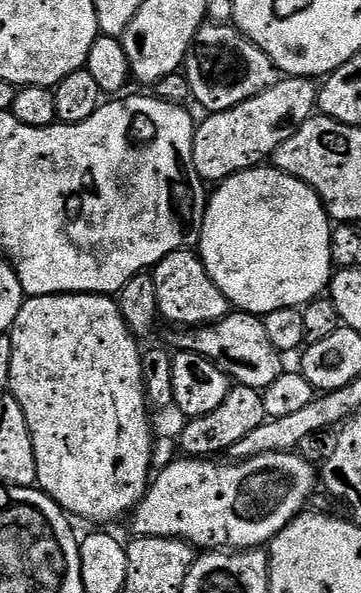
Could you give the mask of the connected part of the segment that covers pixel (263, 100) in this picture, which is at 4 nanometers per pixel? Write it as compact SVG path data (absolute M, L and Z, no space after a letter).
M282 77L272 88L234 108L207 114L194 132L192 157L196 173L207 184L217 185L236 173L265 164L274 150L315 114L317 102L318 87L313 78Z

